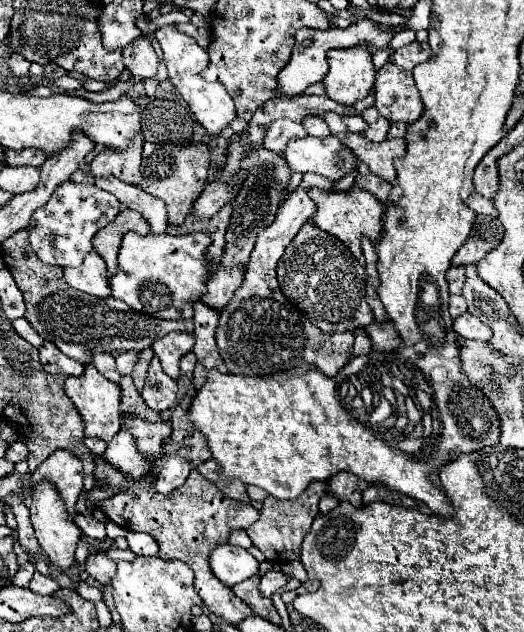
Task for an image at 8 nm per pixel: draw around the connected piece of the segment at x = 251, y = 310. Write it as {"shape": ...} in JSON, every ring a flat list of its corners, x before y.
{"shape":[[303,177,303,183,283,201,283,205,277,211,275,221,263,229,257,237,257,243,251,253,251,261,245,271,243,285,235,291,231,301,221,311,221,321,217,325,217,343,221,357,229,369,229,373,235,375,273,375,281,371,295,369,301,363,313,363,317,365,325,375,333,377,337,375,353,357,353,333,333,333,327,335,319,327,315,327,295,305,287,301,287,297,281,293,275,267,281,259,285,247,289,241,297,235,301,225,315,215,317,205,311,199,311,189,321,191,335,191,335,179,329,177]]}

